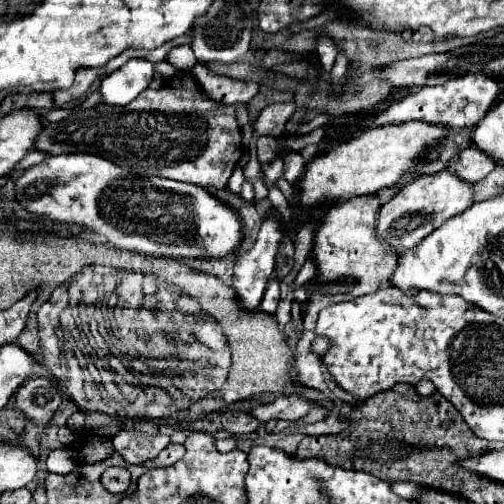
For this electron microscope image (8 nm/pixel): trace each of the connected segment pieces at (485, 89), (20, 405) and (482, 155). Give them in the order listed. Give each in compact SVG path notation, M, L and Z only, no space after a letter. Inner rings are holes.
M464 74L440 86L426 86L416 94L410 94L404 100L394 102L384 112L380 112L374 122L366 122L364 126L384 126L384 124L400 124L408 120L422 120L422 122L436 122L448 128L464 130L464 128L476 126L476 122L484 118L484 114L496 102L500 92L502 92L500 82L496 78L484 76L484 74Z
M32 378L18 388L14 400L16 408L24 412L26 420L34 420L36 424L48 424L52 414L62 404L62 392L48 378Z
M470 146L468 150L460 152L460 162L456 166L456 174L460 174L468 182L480 182L496 166L498 164L494 162L492 156L488 156L486 152L482 152L476 146Z

